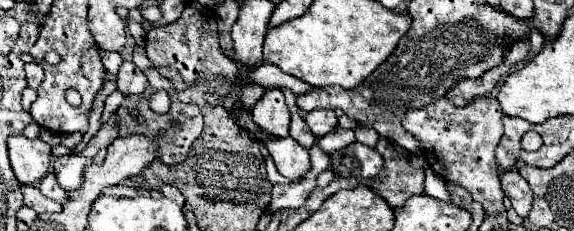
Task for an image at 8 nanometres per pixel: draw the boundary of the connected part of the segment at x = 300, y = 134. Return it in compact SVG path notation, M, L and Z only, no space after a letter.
M282 89L284 91L284 95L286 95L286 105L288 105L288 109L290 109L290 113L292 113L292 123L290 123L290 137L292 139L296 139L302 147L306 147L306 149L310 149L312 145L316 145L316 135L308 129L308 125L306 125L306 121L304 121L304 117L300 115L300 109L298 109L298 105L296 105L296 95L294 93L290 93L288 89Z

